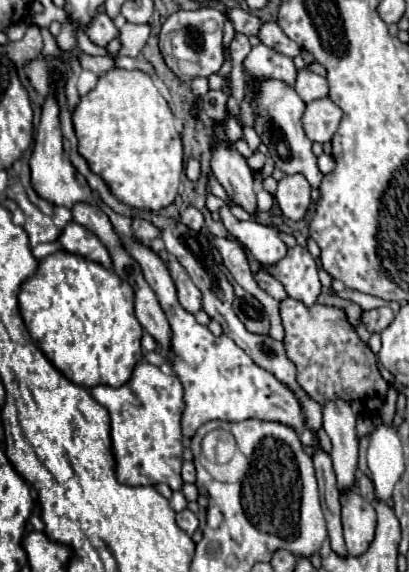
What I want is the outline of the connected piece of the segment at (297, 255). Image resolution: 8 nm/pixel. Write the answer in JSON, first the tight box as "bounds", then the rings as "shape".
{"bounds":[263,247,321,307],"shape":[[[291,247],[279,263],[267,265],[263,271],[283,283],[289,297],[303,301],[307,307],[317,303],[317,297],[321,295],[321,281],[317,277],[317,263],[307,247]]]}

